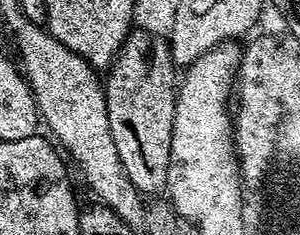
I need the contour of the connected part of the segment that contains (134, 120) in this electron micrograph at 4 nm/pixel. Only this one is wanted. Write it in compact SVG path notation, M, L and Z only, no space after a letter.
M145 37L133 39L129 47L130 58L126 66L115 65L109 71L110 79L105 79L104 89L106 91L106 107L108 108L108 128L112 128L112 140L116 143L116 153L120 156L120 164L124 164L124 172L130 170L128 180L135 186L138 193L143 196L158 194L167 189L166 181L170 175L170 153L172 152L172 128L174 127L174 103L176 101L176 65L170 54L170 47L165 41L151 41L150 67L145 70L146 62L138 58L145 48L147 39Z

